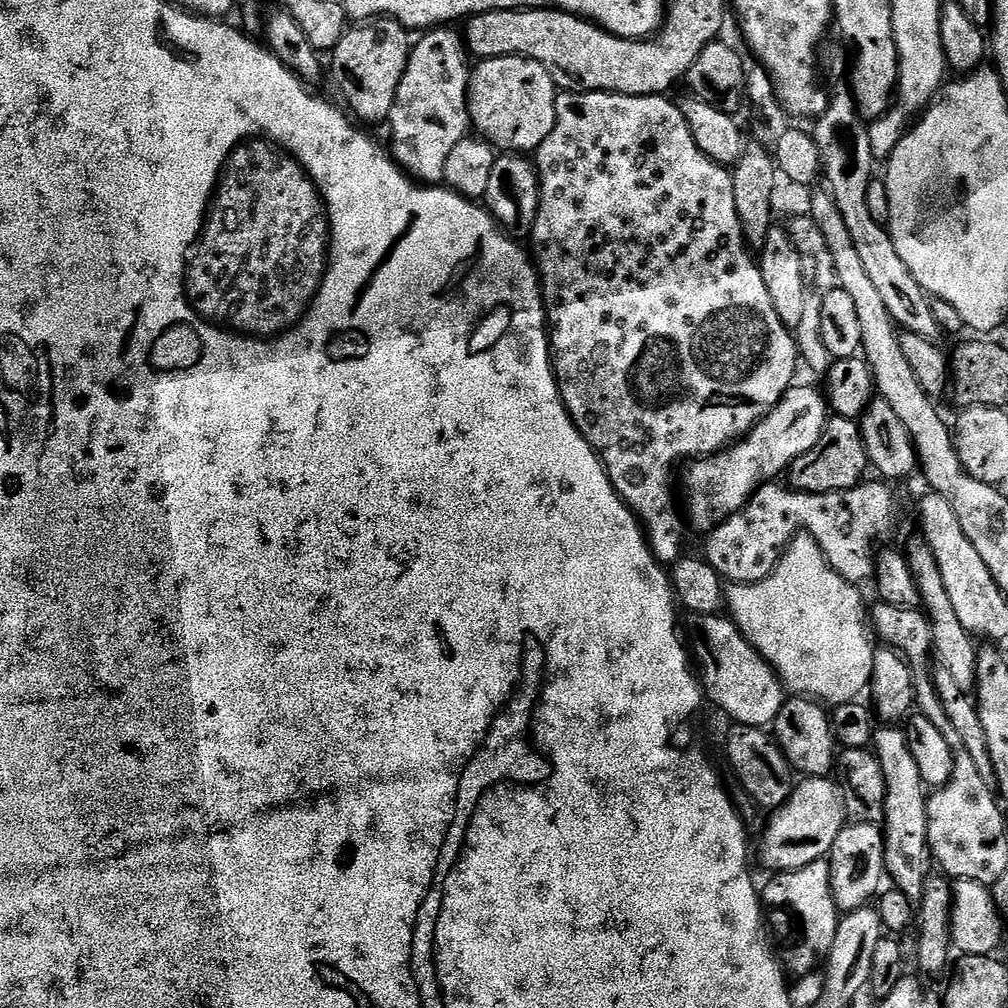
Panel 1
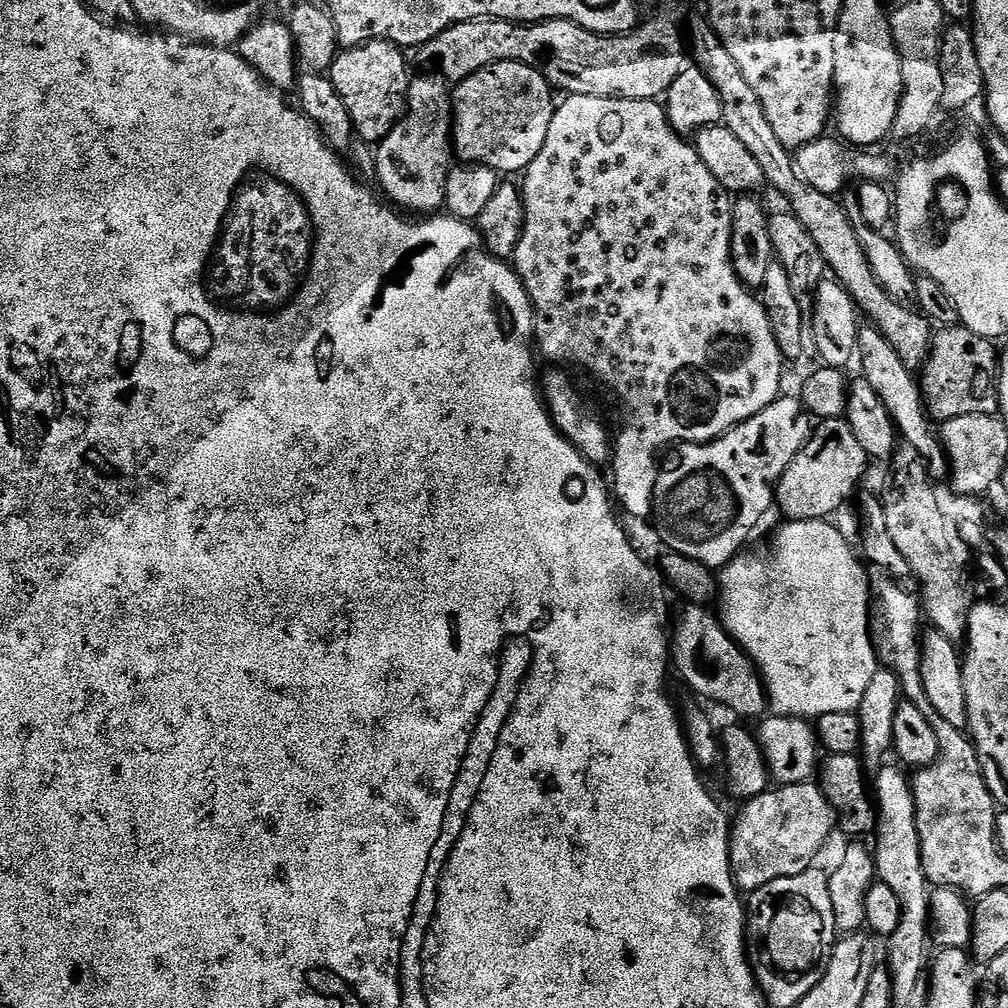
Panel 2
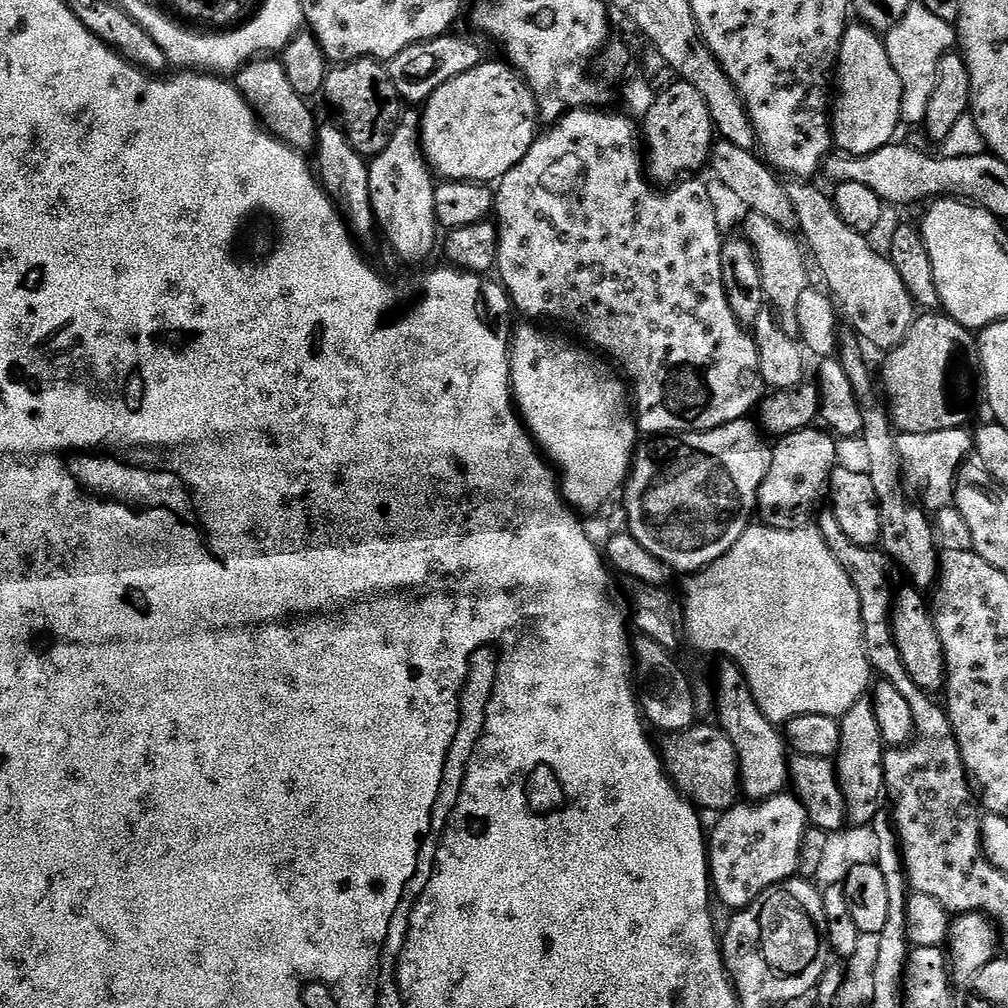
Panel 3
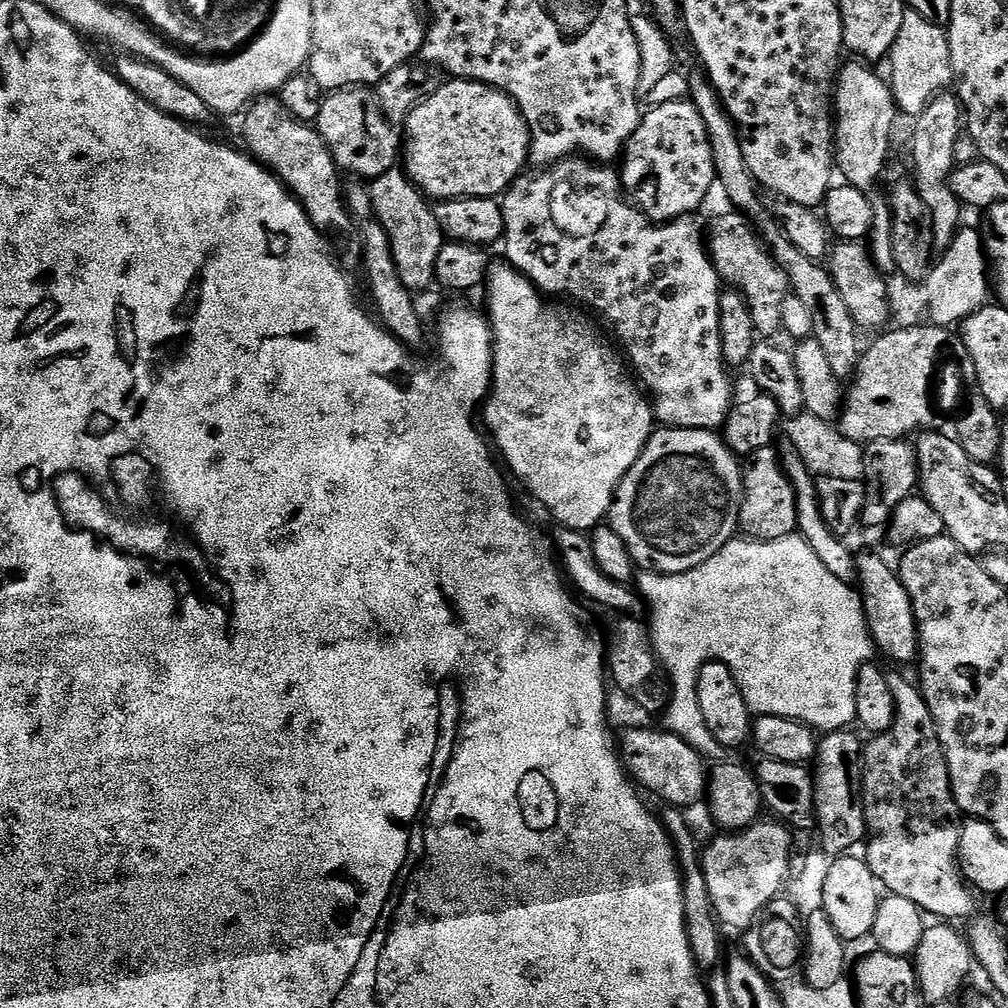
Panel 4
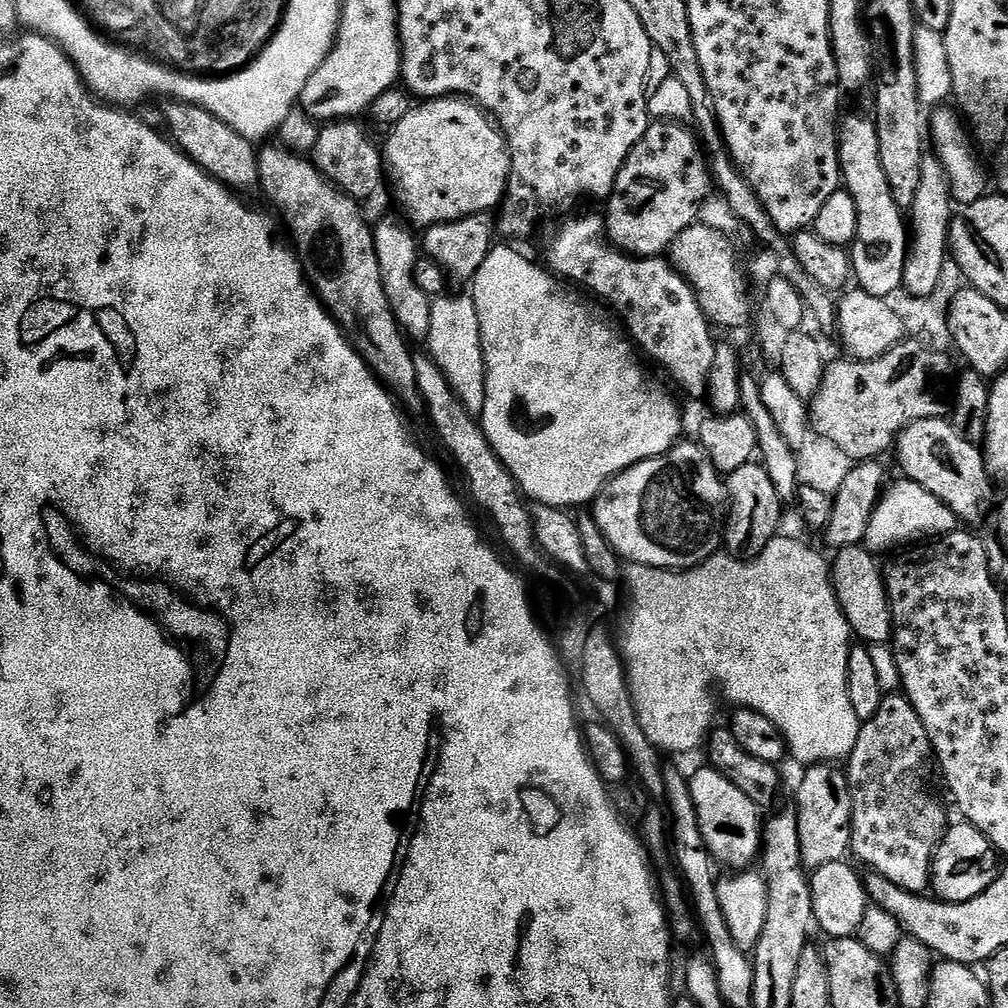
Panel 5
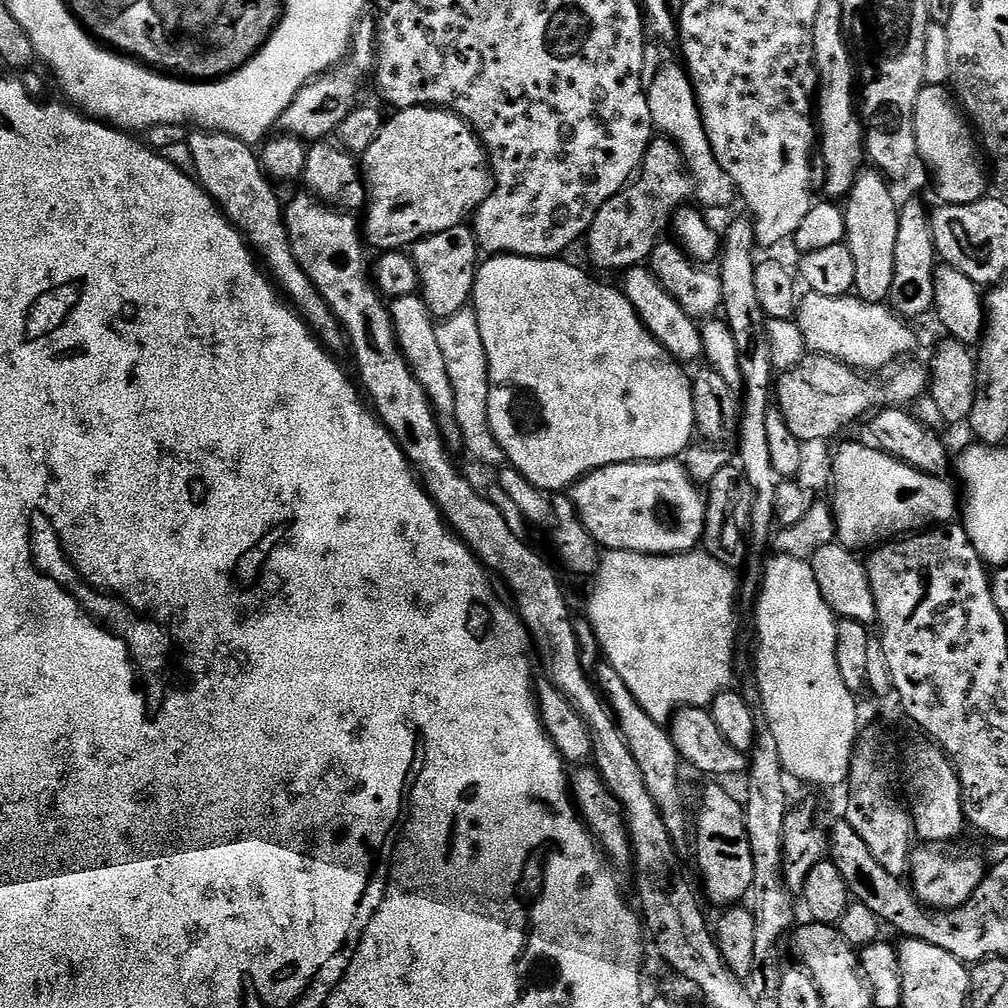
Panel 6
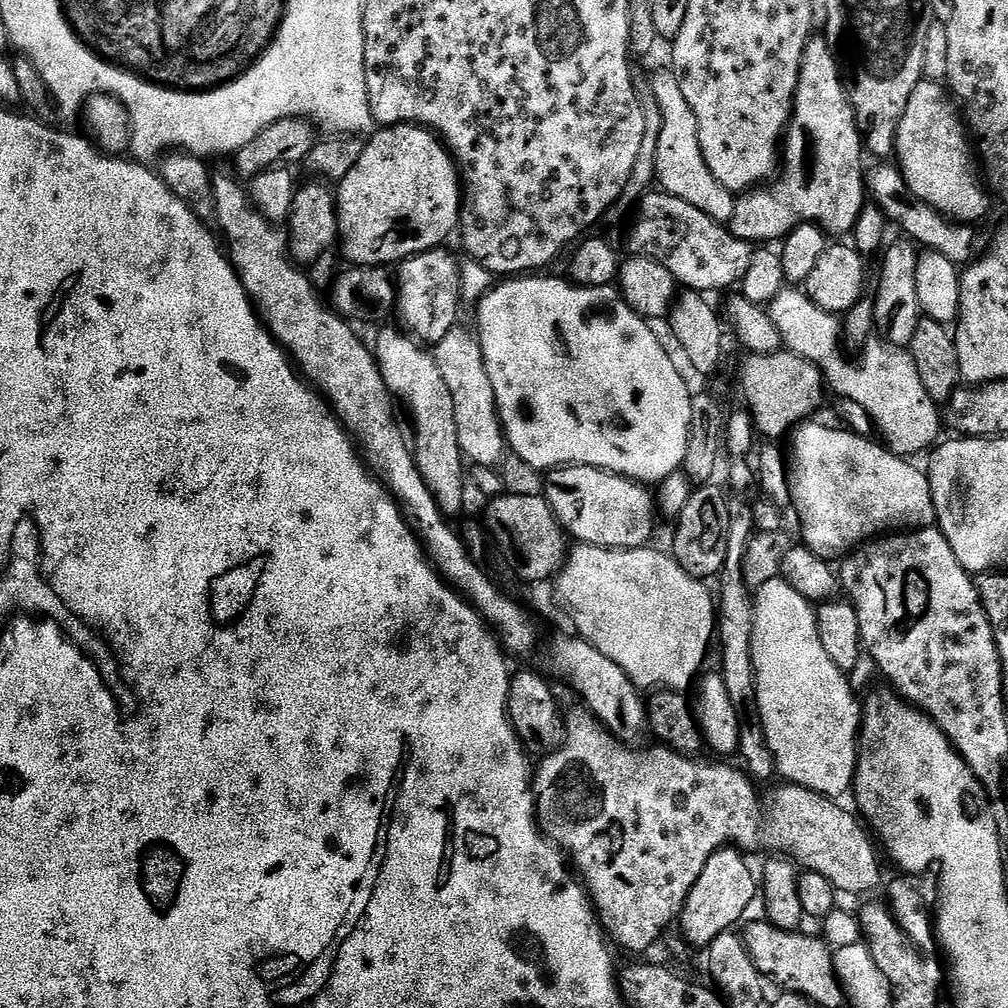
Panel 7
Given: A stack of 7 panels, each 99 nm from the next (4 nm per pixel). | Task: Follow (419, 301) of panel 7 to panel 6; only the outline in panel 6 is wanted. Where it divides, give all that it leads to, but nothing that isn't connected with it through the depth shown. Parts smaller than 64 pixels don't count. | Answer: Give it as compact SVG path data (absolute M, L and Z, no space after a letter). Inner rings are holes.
M468 226L451 228L440 236L430 236L415 245L414 259L420 275L422 299L437 321L449 320L469 307L481 256L475 231Z

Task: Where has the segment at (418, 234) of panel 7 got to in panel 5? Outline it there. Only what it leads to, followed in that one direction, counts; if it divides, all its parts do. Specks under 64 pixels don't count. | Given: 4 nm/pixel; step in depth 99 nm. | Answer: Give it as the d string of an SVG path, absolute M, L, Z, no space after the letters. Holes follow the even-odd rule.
M459 96L425 100L417 105L417 108L410 109L393 126L388 141L382 144L386 180L389 185L392 183L392 192L396 195L401 210L409 216L407 219L413 225L420 224L419 227L425 229L432 224L454 222L499 209L504 198L504 189L508 186L510 154L503 132L490 119L489 113L479 104Z

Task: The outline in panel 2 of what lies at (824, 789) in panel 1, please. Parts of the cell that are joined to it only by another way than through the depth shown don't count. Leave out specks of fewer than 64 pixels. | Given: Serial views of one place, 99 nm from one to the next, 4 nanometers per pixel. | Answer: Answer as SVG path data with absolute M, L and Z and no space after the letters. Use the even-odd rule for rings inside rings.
M815 783L782 784L755 796L743 805L740 817L735 817L730 828L728 845L730 846L730 866L732 876L736 879L736 887L741 893L751 894L766 882L774 882L778 878L790 878L794 874L802 874L807 868L817 863L816 855L824 848L832 828L834 832L834 813L824 793Z

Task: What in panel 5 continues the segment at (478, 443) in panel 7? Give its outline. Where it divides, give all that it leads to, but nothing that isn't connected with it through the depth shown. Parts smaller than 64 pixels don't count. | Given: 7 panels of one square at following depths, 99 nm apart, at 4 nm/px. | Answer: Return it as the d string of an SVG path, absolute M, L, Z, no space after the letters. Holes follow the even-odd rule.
M446 294L432 300L430 330L426 341L428 354L446 374L447 381L468 413L478 416L485 408L485 358L481 348L477 308L471 295Z

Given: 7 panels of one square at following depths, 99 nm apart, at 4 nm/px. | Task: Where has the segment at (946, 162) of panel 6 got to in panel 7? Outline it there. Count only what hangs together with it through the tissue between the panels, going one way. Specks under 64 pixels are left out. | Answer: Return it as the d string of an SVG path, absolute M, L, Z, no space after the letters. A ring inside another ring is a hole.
M925 78L920 81L914 94L910 94L910 102L906 102L906 114L902 114L902 122L898 126L895 155L900 156L898 167L904 173L908 189L922 202L934 206L934 210L938 210L949 220L972 226L977 223L975 220L980 220L987 214L989 189L982 179L969 129L958 111L957 101L953 99L949 89L943 83Z

